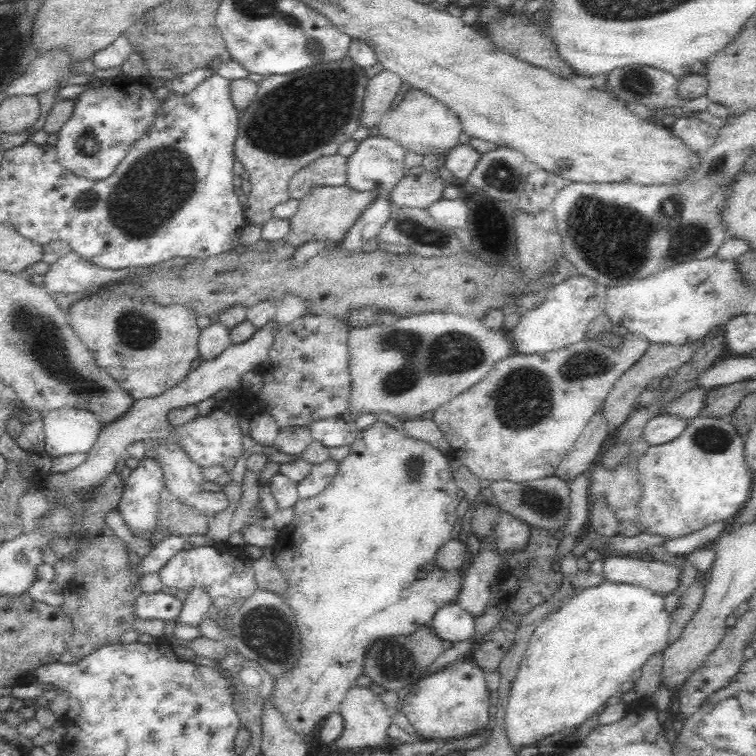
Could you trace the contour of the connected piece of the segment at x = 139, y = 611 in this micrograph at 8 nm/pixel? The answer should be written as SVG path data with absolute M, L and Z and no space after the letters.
M162 591L142 593L136 602L134 616L142 619L172 620L175 622L184 608L184 600L180 594L172 596L172 594L166 594Z

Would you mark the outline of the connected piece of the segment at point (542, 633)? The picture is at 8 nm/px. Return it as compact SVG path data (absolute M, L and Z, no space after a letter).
M604 581L586 588L541 622L530 637L503 706L503 727L509 747L518 755L522 748L536 746L546 736L573 730L592 714L600 712L606 700L613 698L622 684L631 680L635 670L640 669L652 654L667 648L668 615L664 596L640 586Z

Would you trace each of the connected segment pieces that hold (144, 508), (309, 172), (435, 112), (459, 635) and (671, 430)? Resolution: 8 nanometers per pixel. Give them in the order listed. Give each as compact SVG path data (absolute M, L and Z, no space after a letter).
M146 457L139 460L138 466L132 470L131 475L125 480L124 496L120 501L119 511L133 535L140 532L152 532L156 526L156 503L160 492L166 487L163 470L153 458Z
M340 153L321 156L289 178L290 199L300 200L311 188L346 184L346 157Z
M409 88L404 98L388 109L377 124L380 136L397 142L400 146L418 154L434 154L443 159L454 146L460 144L462 123L452 109L439 102L434 96L418 88Z
M459 604L442 606L431 628L442 641L465 642L474 636L474 615Z
M656 415L650 417L642 429L642 440L650 446L674 440L684 429L687 419L680 416Z

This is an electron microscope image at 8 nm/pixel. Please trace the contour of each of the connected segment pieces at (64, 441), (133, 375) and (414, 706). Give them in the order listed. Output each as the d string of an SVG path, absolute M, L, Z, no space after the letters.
M71 406L49 410L40 419L45 430L44 451L50 457L88 452L103 427L91 410Z
M124 288L82 298L68 313L67 321L93 354L97 365L121 382L121 387L134 399L158 396L177 385L192 370L190 364L199 357L198 317L179 305L142 306L140 301L127 298L120 290Z
M466 657L416 682L402 695L403 712L415 732L428 740L441 738L448 741L472 736L485 728L488 720L493 719L485 675L476 663Z

